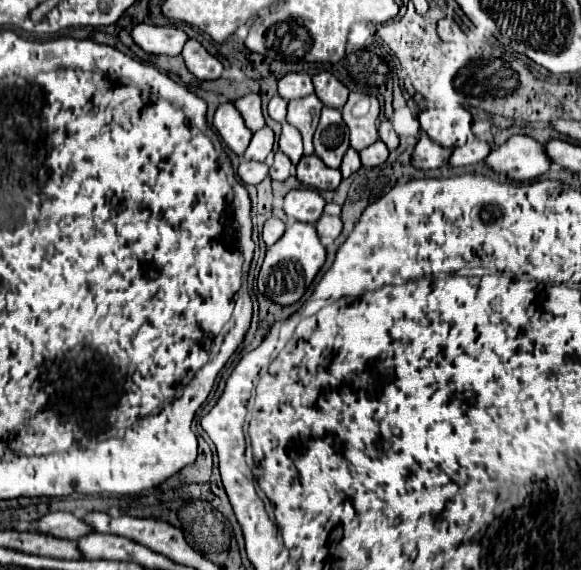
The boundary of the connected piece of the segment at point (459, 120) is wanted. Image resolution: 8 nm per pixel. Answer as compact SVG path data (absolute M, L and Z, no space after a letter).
M422 110L418 114L422 130L440 146L456 148L468 140L470 134L470 114L460 112L446 112L446 110Z

